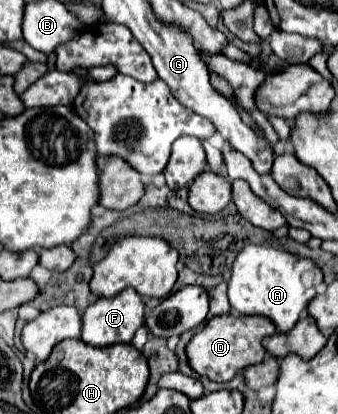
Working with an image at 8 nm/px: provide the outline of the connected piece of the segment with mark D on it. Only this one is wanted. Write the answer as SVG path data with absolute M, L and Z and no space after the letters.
M222 314L208 320L208 324L194 334L194 338L186 346L186 354L190 360L190 366L210 380L216 382L230 382L242 368L258 364L264 360L266 350L262 346L264 336L272 336L276 328L268 318L260 316L242 316L242 314Z

